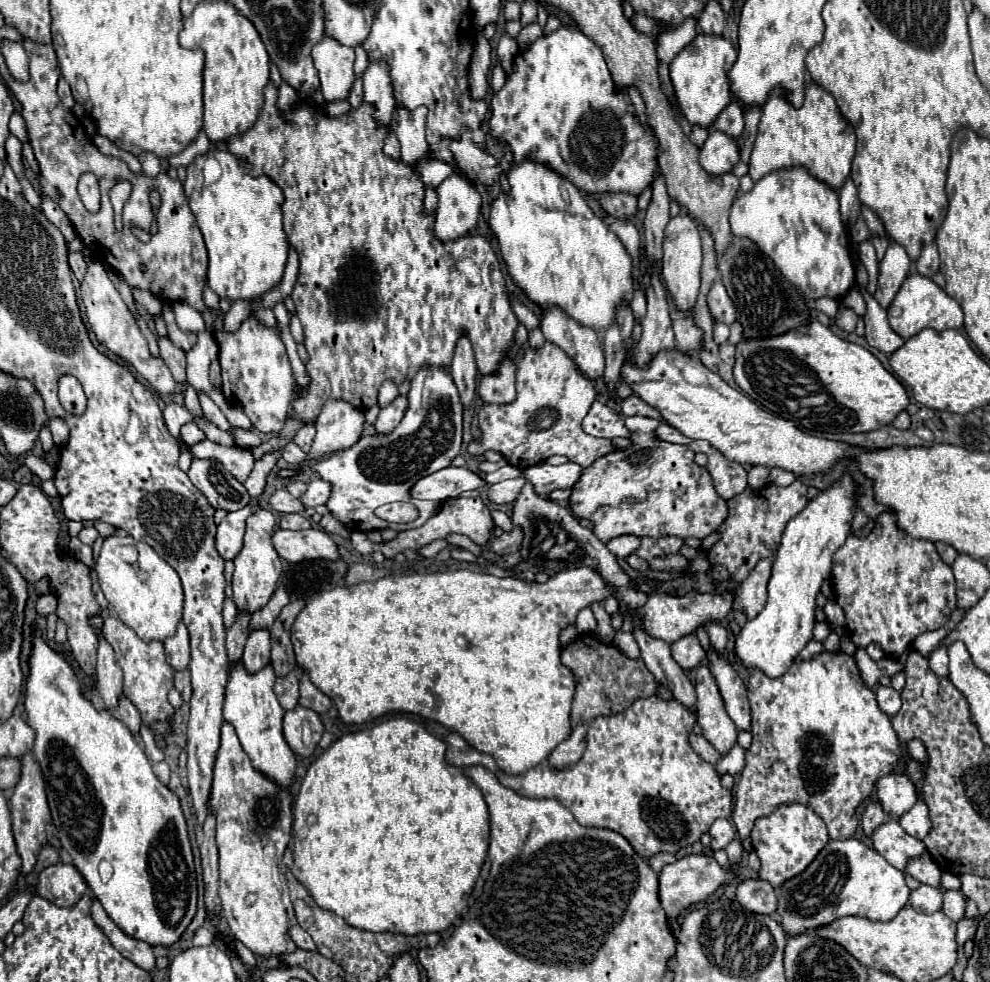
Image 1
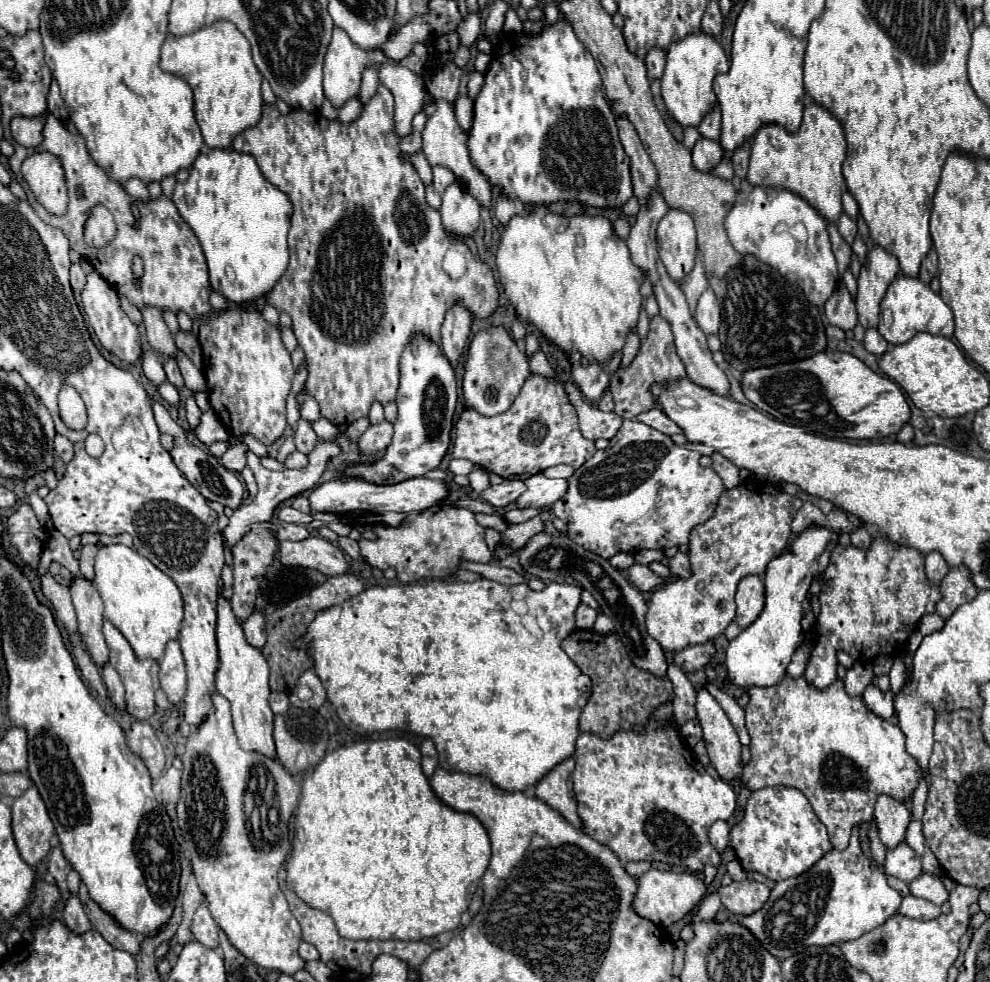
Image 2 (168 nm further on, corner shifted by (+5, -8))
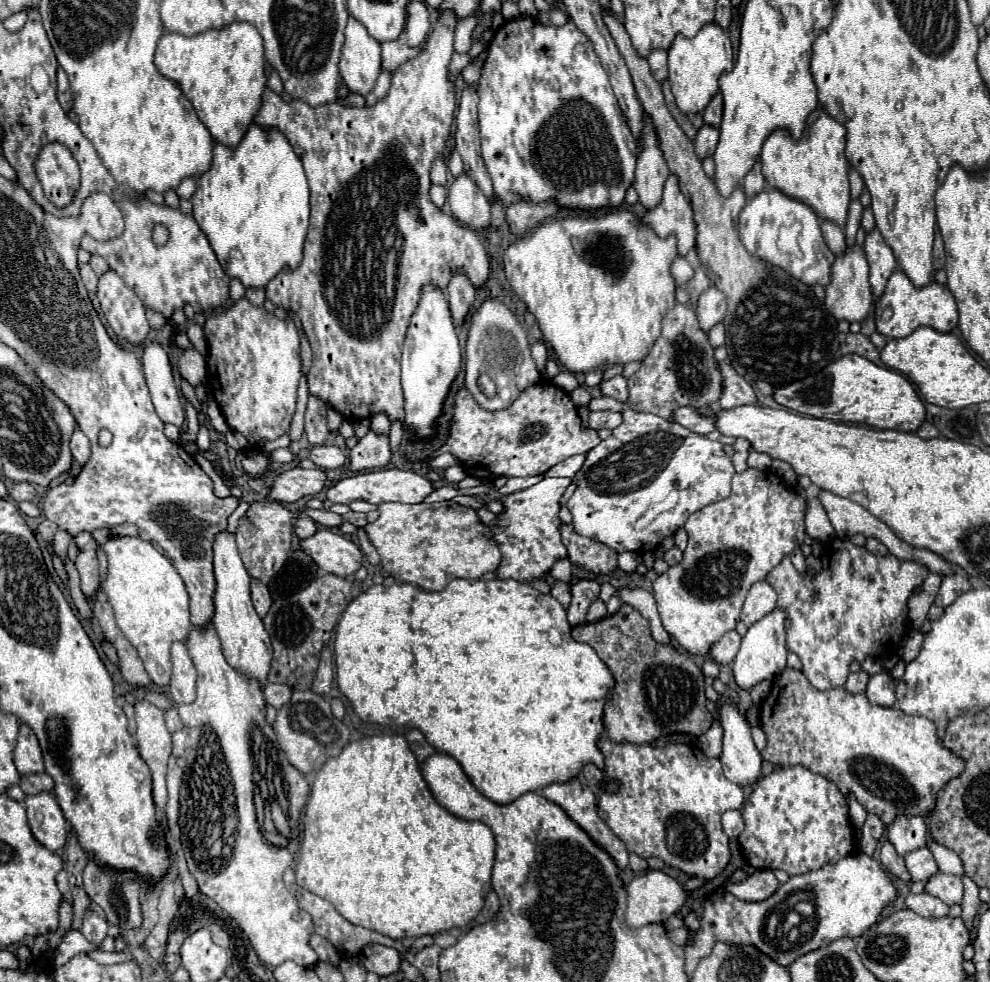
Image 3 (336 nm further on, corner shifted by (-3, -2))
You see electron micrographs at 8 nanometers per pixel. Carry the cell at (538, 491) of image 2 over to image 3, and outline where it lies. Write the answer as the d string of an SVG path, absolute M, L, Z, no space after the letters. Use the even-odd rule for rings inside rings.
M544 478L532 488L508 494L500 500L504 510L496 514L492 522L484 524L484 530L490 532L490 538L498 544L502 552L502 562L496 568L496 578L514 578L518 582L532 582L536 578L544 580L554 562L568 556L566 546L560 538L562 522L558 518L558 510L560 498L570 482L570 478Z

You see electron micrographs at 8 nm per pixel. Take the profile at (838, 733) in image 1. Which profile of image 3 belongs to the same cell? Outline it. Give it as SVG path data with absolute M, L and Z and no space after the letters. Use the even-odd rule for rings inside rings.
M786 668L772 686L772 694L760 708L760 724L766 732L768 746L762 758L788 768L804 766L814 774L832 780L842 794L854 792L858 802L866 812L878 814L886 826L890 826L896 816L930 816L936 810L938 792L960 772L964 772L964 760L952 750L944 748L936 734L936 724L928 718L908 716L896 708L874 706L864 694L850 694L844 688L816 690L800 670Z

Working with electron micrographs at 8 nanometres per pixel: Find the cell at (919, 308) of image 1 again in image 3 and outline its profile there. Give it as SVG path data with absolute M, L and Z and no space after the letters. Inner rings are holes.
M896 270L874 306L874 322L876 330L886 338L910 336L920 326L930 326L936 332L952 332L958 326L958 308L946 286L930 282L924 288L916 288L902 270Z

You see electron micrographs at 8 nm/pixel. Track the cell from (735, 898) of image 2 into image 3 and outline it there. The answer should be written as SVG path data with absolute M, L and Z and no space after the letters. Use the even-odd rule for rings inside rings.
M756 870L750 878L746 878L740 884L728 884L728 892L732 892L740 900L748 902L760 902L772 896L778 888L778 880L772 870Z

